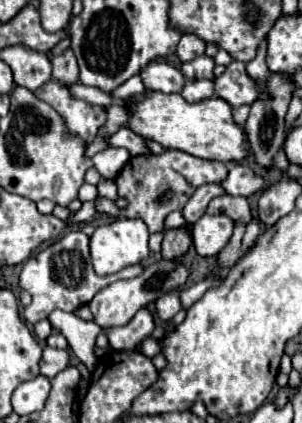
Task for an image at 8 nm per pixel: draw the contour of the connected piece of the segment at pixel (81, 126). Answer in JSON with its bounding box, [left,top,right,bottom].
[35,81,107,145]

